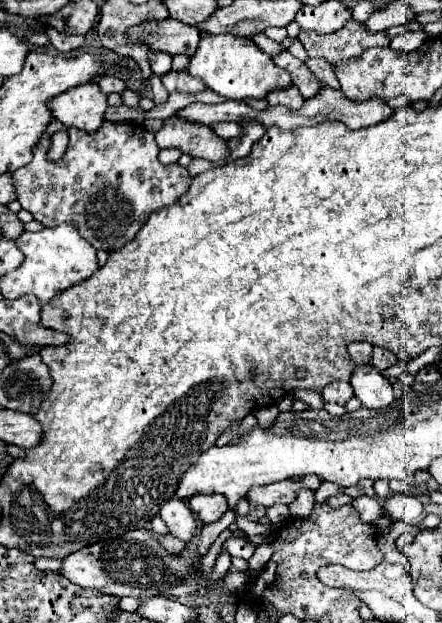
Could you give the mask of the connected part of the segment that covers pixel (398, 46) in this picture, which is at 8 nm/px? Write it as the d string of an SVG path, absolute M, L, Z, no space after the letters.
M404 32L390 42L390 48L398 50L400 54L410 54L422 46L424 38L426 38L424 32Z

